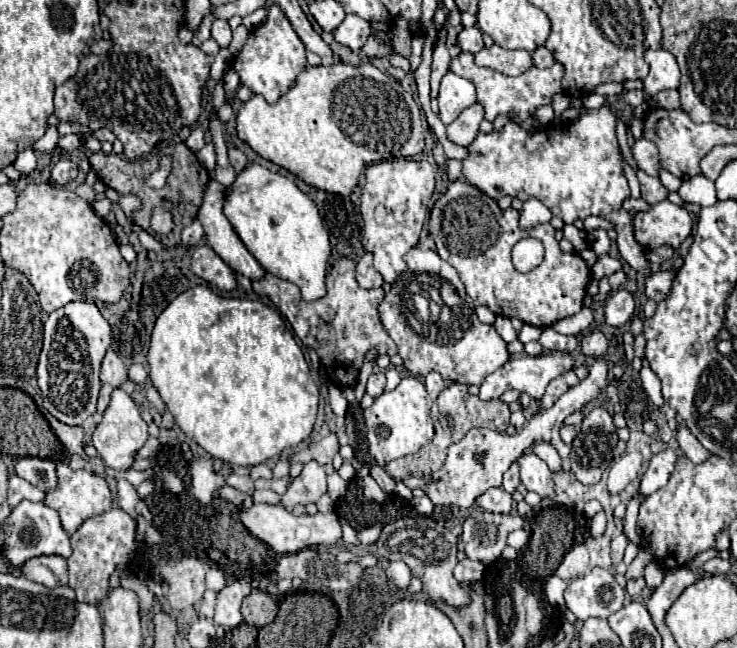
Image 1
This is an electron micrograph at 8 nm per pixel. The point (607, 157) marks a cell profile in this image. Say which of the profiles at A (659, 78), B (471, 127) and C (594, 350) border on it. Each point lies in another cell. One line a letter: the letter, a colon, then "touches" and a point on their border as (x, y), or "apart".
A: apart
B: touches (473, 140)
C: apart

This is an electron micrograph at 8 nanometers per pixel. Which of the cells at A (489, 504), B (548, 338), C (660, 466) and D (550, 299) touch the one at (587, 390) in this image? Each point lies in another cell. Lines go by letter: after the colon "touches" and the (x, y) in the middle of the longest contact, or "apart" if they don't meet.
A: touches (485, 492)
B: apart
C: apart
D: apart

